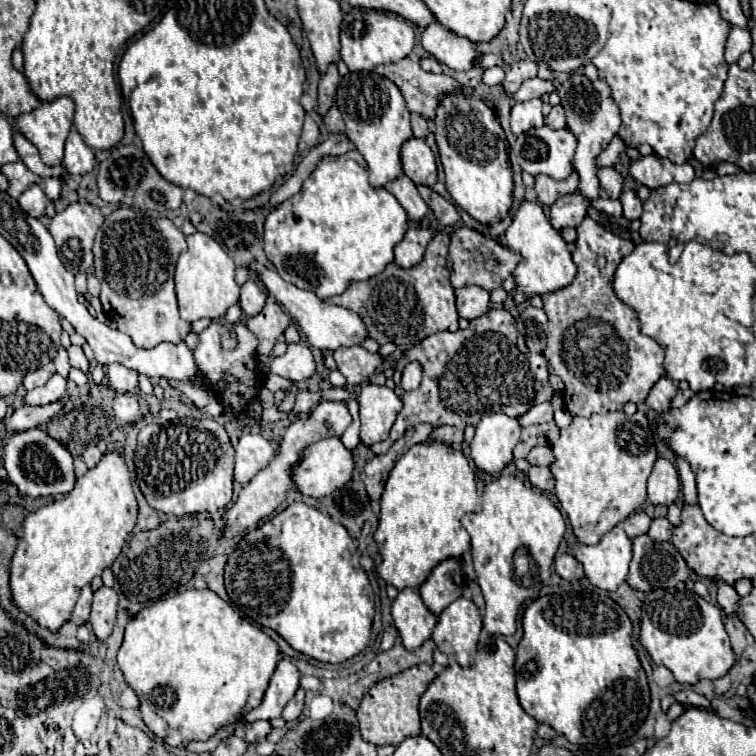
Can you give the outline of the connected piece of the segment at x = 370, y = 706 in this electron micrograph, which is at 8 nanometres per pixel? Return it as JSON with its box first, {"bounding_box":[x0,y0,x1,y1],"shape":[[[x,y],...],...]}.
{"bounding_box":[357,664,435,746],"shape":[[[427,664],[413,666],[409,670],[403,670],[391,678],[385,678],[377,682],[361,700],[361,706],[357,710],[361,736],[377,746],[385,744],[401,744],[407,736],[419,736],[421,724],[419,724],[419,698],[423,696],[423,690],[435,680],[435,672]]]}

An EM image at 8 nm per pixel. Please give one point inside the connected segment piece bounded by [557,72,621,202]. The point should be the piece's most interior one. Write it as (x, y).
(592, 116)

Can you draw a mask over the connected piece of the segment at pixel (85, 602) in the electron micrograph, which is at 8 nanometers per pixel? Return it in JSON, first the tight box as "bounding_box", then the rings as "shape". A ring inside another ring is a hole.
{"bounding_box":[71,586,93,626],"shape":[[[85,586],[81,590],[81,596],[75,604],[75,610],[73,610],[73,616],[71,620],[79,626],[79,624],[85,624],[89,620],[89,612],[91,612],[91,598],[93,598],[93,592],[91,592],[91,586]]]}

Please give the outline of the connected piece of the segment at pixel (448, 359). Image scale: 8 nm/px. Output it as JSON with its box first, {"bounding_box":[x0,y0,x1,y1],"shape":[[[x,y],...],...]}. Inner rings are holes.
{"bounding_box":[371,308,553,454],"shape":[[[491,308],[487,314],[473,318],[467,330],[439,332],[405,350],[395,364],[393,382],[403,408],[397,414],[389,438],[371,446],[373,454],[385,454],[395,440],[423,422],[431,426],[449,424],[463,430],[469,424],[475,426],[483,412],[503,412],[511,418],[519,418],[531,406],[549,402],[553,396],[545,356],[527,350],[525,338],[515,326],[515,318],[505,308]],[[409,360],[421,360],[423,364],[423,382],[413,392],[401,388],[401,372]]]}

